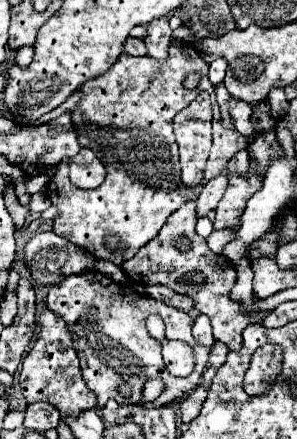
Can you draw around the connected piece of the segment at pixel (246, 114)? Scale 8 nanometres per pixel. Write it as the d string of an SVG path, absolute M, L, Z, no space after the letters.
M230 97L230 101L228 101L228 105L230 105L230 119L232 119L234 127L236 127L238 131L242 131L242 135L246 135L248 141L254 139L256 131L250 127L252 105L242 103L242 101L238 101L238 99L232 99L232 97Z

